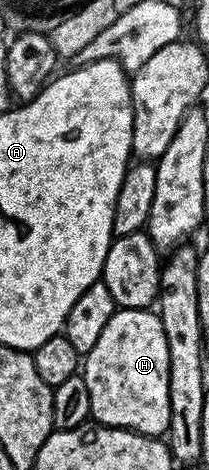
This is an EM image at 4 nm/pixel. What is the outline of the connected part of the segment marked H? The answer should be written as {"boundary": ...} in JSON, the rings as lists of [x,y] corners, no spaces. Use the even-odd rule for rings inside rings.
{"boundary":[[[115,310],[96,345],[80,367],[88,385],[90,419],[95,424],[124,428],[139,435],[163,436],[170,423],[168,342],[161,317],[153,310]]]}

